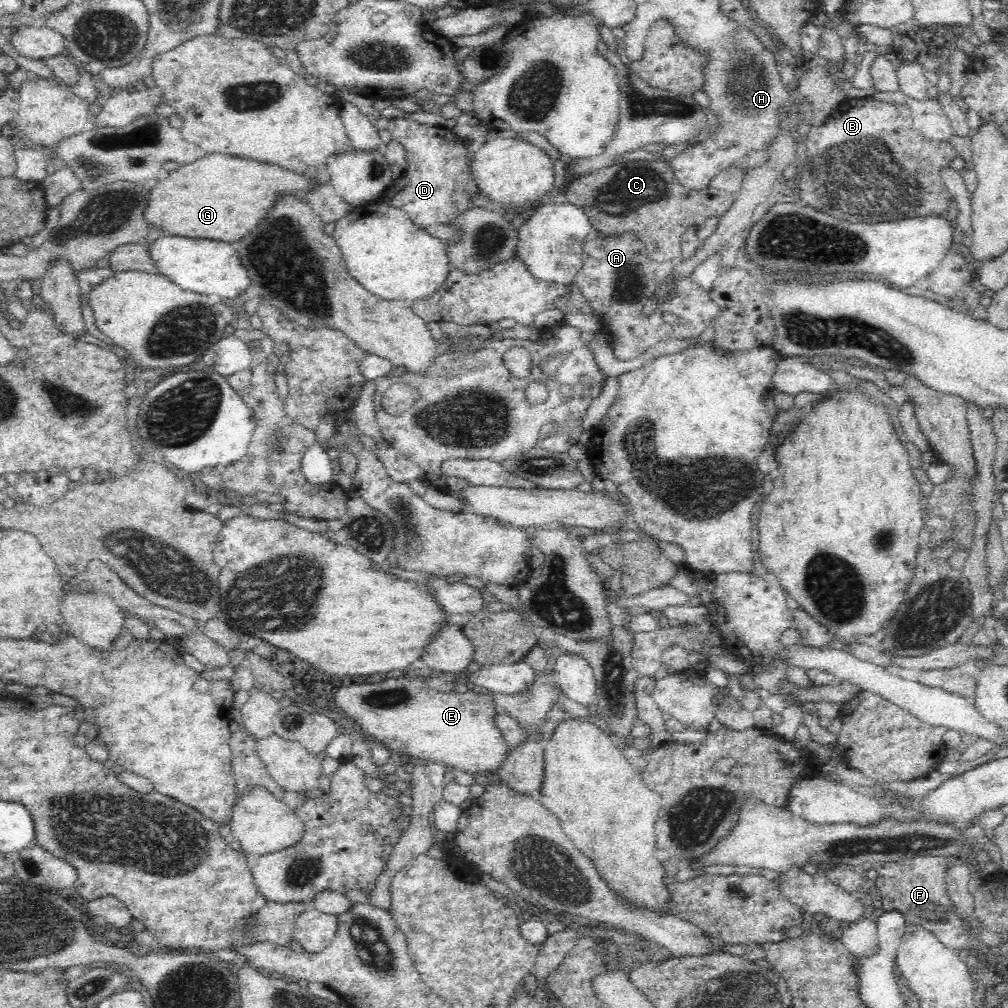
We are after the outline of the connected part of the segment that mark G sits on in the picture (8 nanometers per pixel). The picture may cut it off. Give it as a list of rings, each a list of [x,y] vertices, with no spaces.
[[[208,153],[168,172],[168,178],[150,190],[144,219],[152,230],[160,228],[175,237],[222,240],[234,244],[250,234],[250,230],[270,214],[280,192],[298,194],[304,199],[310,193],[310,183],[306,177],[282,170],[280,166]]]

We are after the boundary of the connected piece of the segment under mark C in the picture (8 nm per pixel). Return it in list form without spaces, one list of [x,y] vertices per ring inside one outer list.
[[[628,160],[627,162],[620,162],[617,164],[610,165],[609,167],[603,168],[598,172],[591,172],[587,175],[582,175],[581,177],[576,177],[571,180],[570,186],[567,190],[568,202],[579,206],[588,215],[588,220],[590,221],[590,232],[594,229],[598,232],[596,237],[600,238],[610,238],[610,237],[622,237],[622,236],[632,236],[638,241],[642,241],[642,247],[644,247],[644,255],[648,259],[652,259],[656,262],[664,262],[678,257],[682,253],[682,247],[684,242],[681,240],[682,234],[686,232],[688,226],[698,226],[701,222],[704,222],[707,218],[721,217],[735,201],[736,195],[731,192],[726,192],[724,190],[718,190],[716,188],[708,186],[706,189],[694,190],[693,188],[686,188],[682,186],[682,183],[675,177],[674,169],[671,167],[670,162],[662,160]]]

